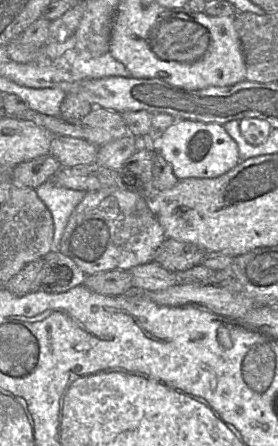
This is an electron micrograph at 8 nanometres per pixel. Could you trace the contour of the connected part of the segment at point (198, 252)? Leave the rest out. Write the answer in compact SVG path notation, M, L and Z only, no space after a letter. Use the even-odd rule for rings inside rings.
M165 238L151 262L158 263L168 271L178 273L200 265L207 252L193 243Z

